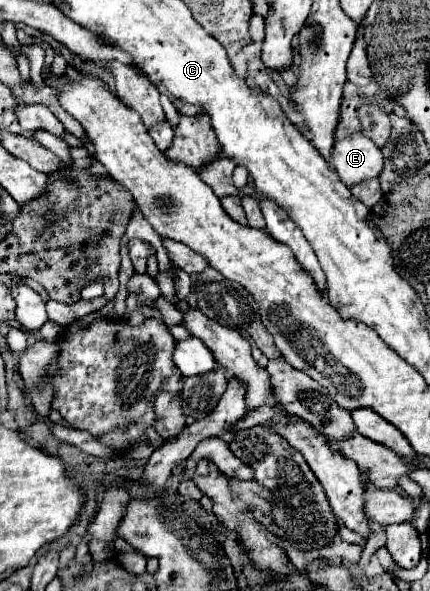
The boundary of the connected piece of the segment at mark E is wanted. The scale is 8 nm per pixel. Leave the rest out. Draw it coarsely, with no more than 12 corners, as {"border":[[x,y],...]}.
{"border":[[365,135],[337,139],[333,169],[347,187],[379,177],[383,155]]}

